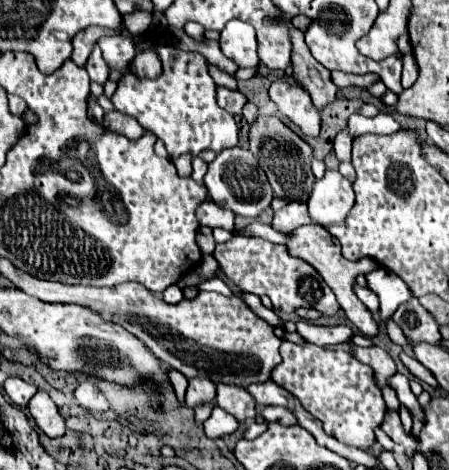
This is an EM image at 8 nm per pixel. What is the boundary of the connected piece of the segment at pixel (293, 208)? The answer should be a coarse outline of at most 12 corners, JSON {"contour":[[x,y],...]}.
{"contour":[[290,201],[276,211],[272,227],[280,233],[310,223],[306,205]]}

